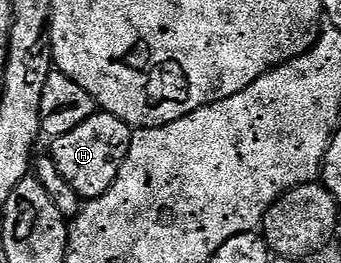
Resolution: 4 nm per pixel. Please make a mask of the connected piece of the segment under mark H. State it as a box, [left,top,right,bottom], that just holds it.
[52,112,132,198]

